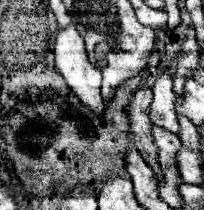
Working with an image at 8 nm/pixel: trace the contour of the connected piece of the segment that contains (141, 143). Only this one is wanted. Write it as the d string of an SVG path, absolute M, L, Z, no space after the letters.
M140 89L134 93L130 103L130 125L132 125L132 141L134 147L140 151L144 161L154 169L154 173L162 179L162 169L158 165L158 147L152 141L152 121L150 121L150 103L152 91Z

